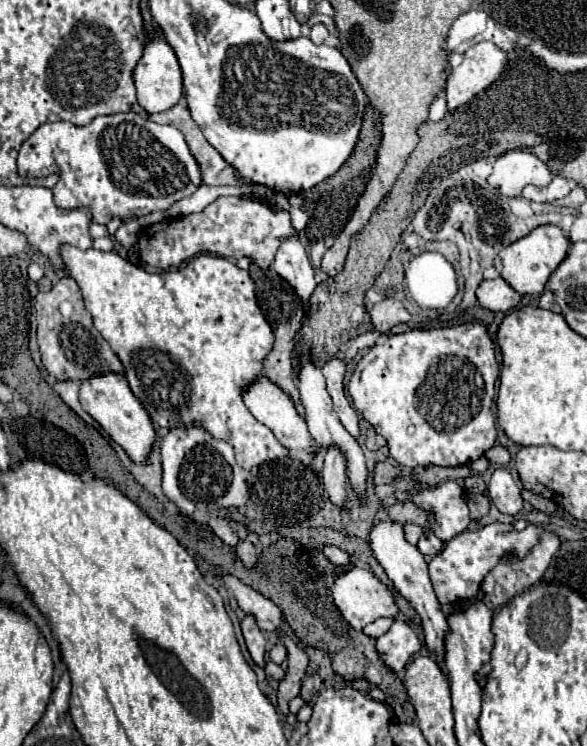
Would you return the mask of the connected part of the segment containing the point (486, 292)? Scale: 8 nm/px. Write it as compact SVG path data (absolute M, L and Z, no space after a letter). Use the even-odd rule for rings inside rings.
M503 278L483 280L477 288L477 300L491 312L511 312L519 306L521 294L515 292Z

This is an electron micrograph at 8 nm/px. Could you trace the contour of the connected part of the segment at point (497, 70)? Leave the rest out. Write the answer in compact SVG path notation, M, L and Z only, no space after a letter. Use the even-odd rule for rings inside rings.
M479 42L475 46L471 46L463 54L461 66L457 70L453 70L453 74L447 80L447 108L449 108L449 112L463 106L475 94L479 94L481 90L485 90L487 86L497 82L505 74L507 66L509 66L509 54L505 50L501 50L499 46L495 46L493 42Z

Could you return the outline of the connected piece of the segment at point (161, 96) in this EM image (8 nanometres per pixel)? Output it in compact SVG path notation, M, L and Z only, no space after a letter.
M145 30L145 44L143 44L143 56L133 68L133 82L137 88L137 102L149 112L165 112L171 106L179 102L183 96L183 84L181 84L181 68L177 62L177 56L173 48L167 44L163 34L149 34Z

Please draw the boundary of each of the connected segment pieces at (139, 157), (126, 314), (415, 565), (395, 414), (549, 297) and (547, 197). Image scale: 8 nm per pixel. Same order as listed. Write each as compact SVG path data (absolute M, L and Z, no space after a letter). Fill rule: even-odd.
M135 112L97 116L87 126L73 126L71 122L47 122L39 126L21 146L17 168L21 176L43 178L57 174L59 182L53 188L53 200L61 210L89 208L91 222L109 224L113 218L121 222L151 214L165 212L175 202L191 196L201 186L201 168L193 158L183 134L175 126L161 126L149 122Z
M61 244L59 254L65 264L63 270L81 288L85 308L91 312L95 328L117 352L125 366L125 378L133 394L145 404L155 424L161 428L175 428L179 424L203 424L215 438L223 438L233 444L235 458L245 470L251 470L253 466L259 466L267 460L287 456L287 450L279 444L273 432L257 422L241 400L241 390L261 374L261 360L273 348L273 332L269 322L263 318L261 308L257 306L255 282L247 270L237 268L225 258L209 254L193 258L185 268L179 268L177 272L161 274L149 274L115 252L101 252L95 248L81 250L77 246ZM151 300L169 300L171 308L161 308L159 302ZM179 368L187 372L191 386L189 398L183 402L183 406L169 402L169 390L177 380Z
M379 520L377 524L371 524L367 544L369 544L373 556L377 558L377 562L385 568L385 572L387 572L389 580L395 584L395 588L413 604L413 608L421 616L423 630L425 630L425 646L429 650L437 652L437 654L443 654L445 652L443 638L445 638L449 628L447 628L445 614L439 606L439 600L437 600L435 590L433 590L431 580L429 580L429 562L427 562L427 558L417 550L417 546L413 546L405 540L403 524L393 522L393 520Z
M473 320L451 328L409 330L389 336L385 344L375 344L357 362L347 388L361 416L387 440L395 462L413 470L417 466L461 466L481 458L495 446L497 428L493 414L493 388L497 376L499 364L495 360L495 344L487 326Z
M545 290L545 292L541 294L541 298L539 298L539 306L545 308L545 310L551 310L551 312L559 312L559 310L561 310L561 308L557 306L555 296L553 296L551 290Z
M555 176L553 182L545 188L539 188L539 186L527 186L523 190L523 196L527 200L533 200L533 202L555 202L555 200L561 200L565 198L567 194L571 192L569 188L569 180L563 178L563 176Z

